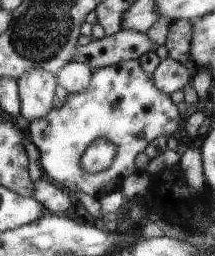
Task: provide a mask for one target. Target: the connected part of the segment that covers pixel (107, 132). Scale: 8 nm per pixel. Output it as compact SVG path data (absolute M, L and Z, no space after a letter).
M138 59L123 60L95 69L88 86L80 92L68 93L60 109L50 109L24 123L28 127L39 155L43 176L62 186L69 193L81 191L96 199L120 189L124 178L106 178L106 170L89 173L81 165L84 151L98 139L112 141L118 146L116 166L122 172L132 172L138 152L159 136L172 136L180 124L178 106L154 83L154 74L144 70Z

